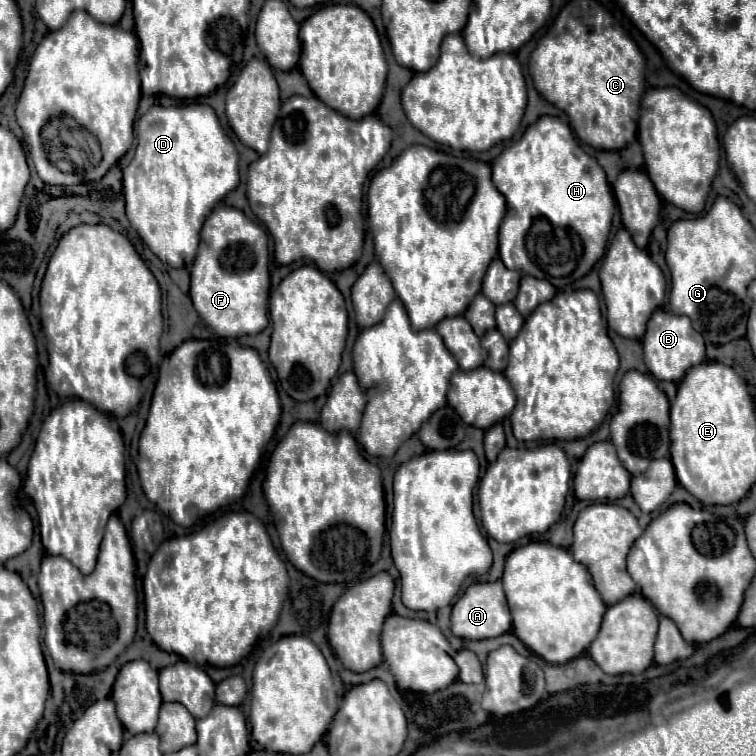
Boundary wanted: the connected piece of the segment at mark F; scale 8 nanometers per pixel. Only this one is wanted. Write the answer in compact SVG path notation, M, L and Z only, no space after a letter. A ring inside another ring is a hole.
M217 206L205 220L201 230L201 244L197 258L191 268L191 290L189 296L197 314L207 326L221 338L239 338L245 334L257 334L267 328L267 304L269 304L269 248L267 232L253 224L241 210L231 206Z

